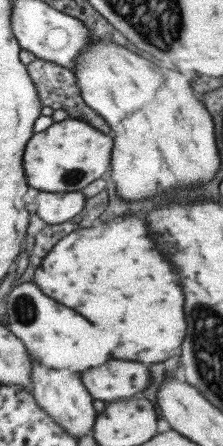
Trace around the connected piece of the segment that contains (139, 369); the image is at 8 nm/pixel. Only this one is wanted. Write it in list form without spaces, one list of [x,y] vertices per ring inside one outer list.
[[[117,359],[91,367],[80,377],[92,399],[105,403],[141,396],[151,383],[151,372],[145,365]]]

